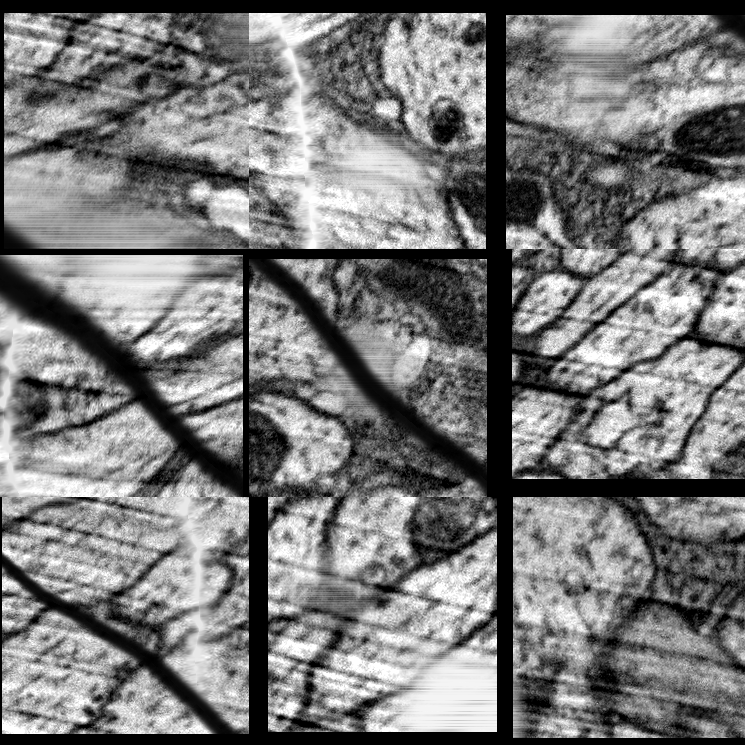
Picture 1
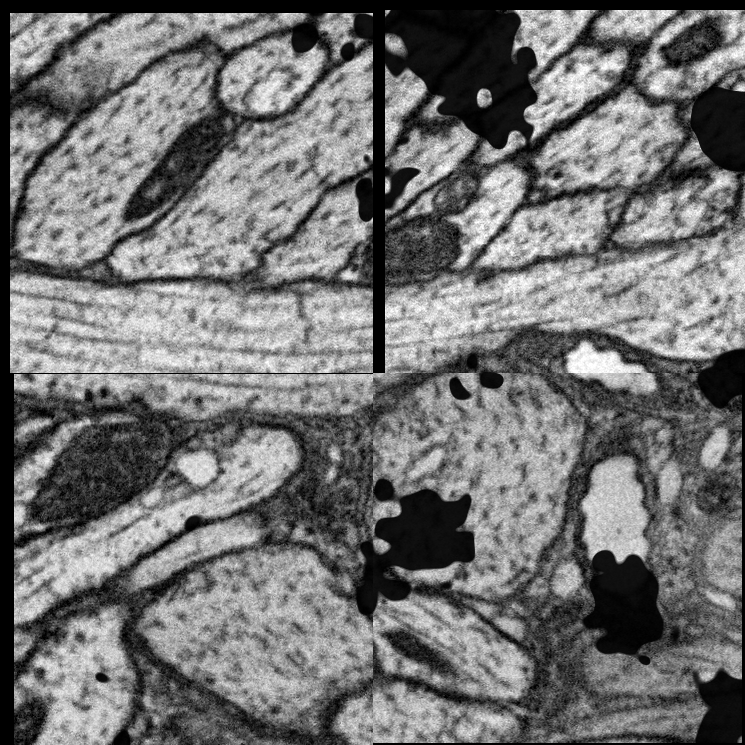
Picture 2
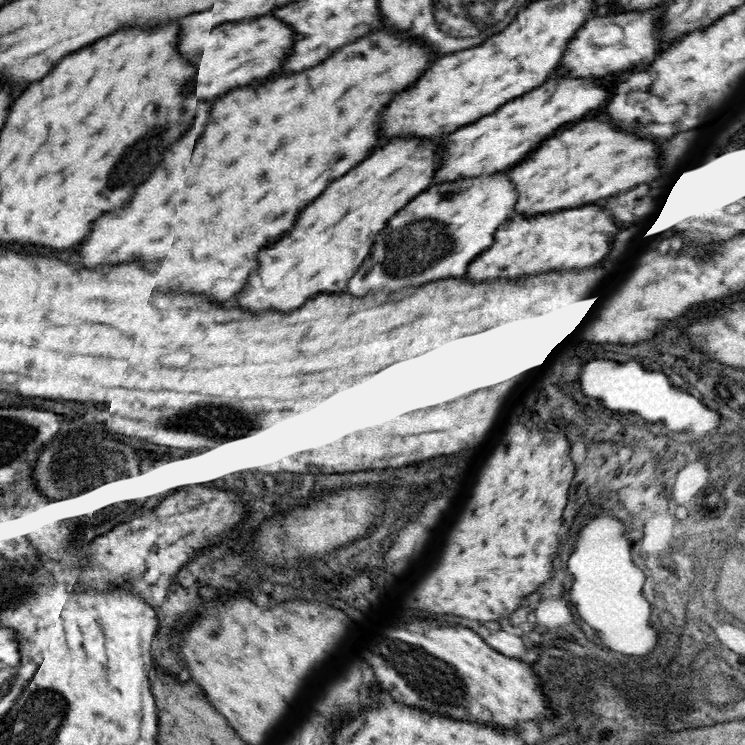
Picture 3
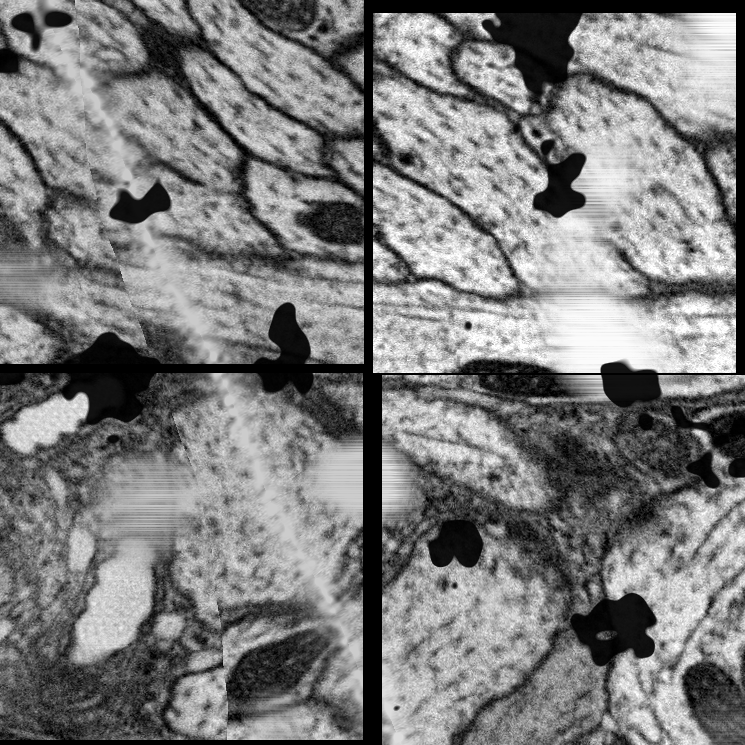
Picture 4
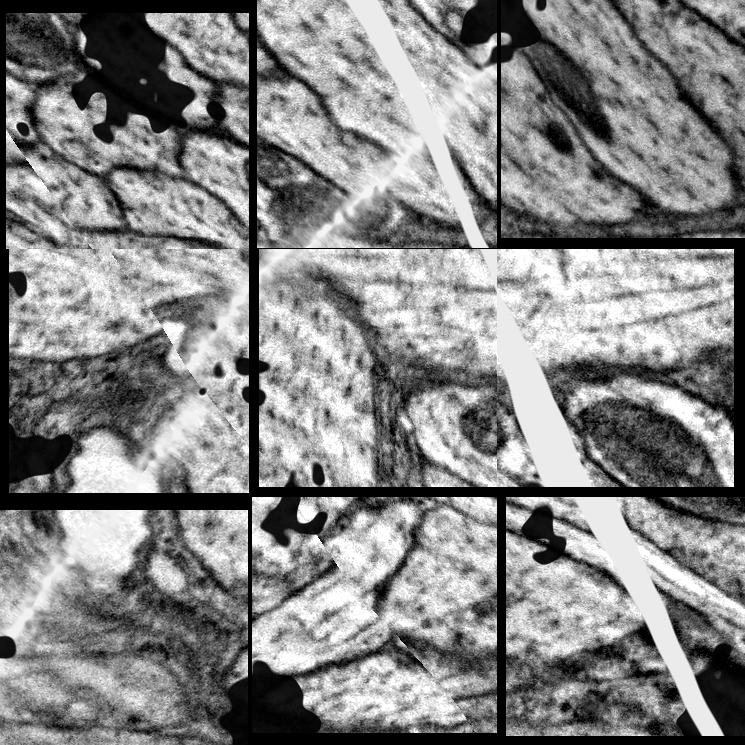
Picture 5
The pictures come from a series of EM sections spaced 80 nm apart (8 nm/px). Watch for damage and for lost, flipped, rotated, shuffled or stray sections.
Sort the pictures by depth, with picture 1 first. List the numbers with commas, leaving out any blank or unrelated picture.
1, 4, 3, 2, 5

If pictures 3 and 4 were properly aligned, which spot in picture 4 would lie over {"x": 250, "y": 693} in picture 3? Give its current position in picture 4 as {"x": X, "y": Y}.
{"x": 523, "y": 631}

